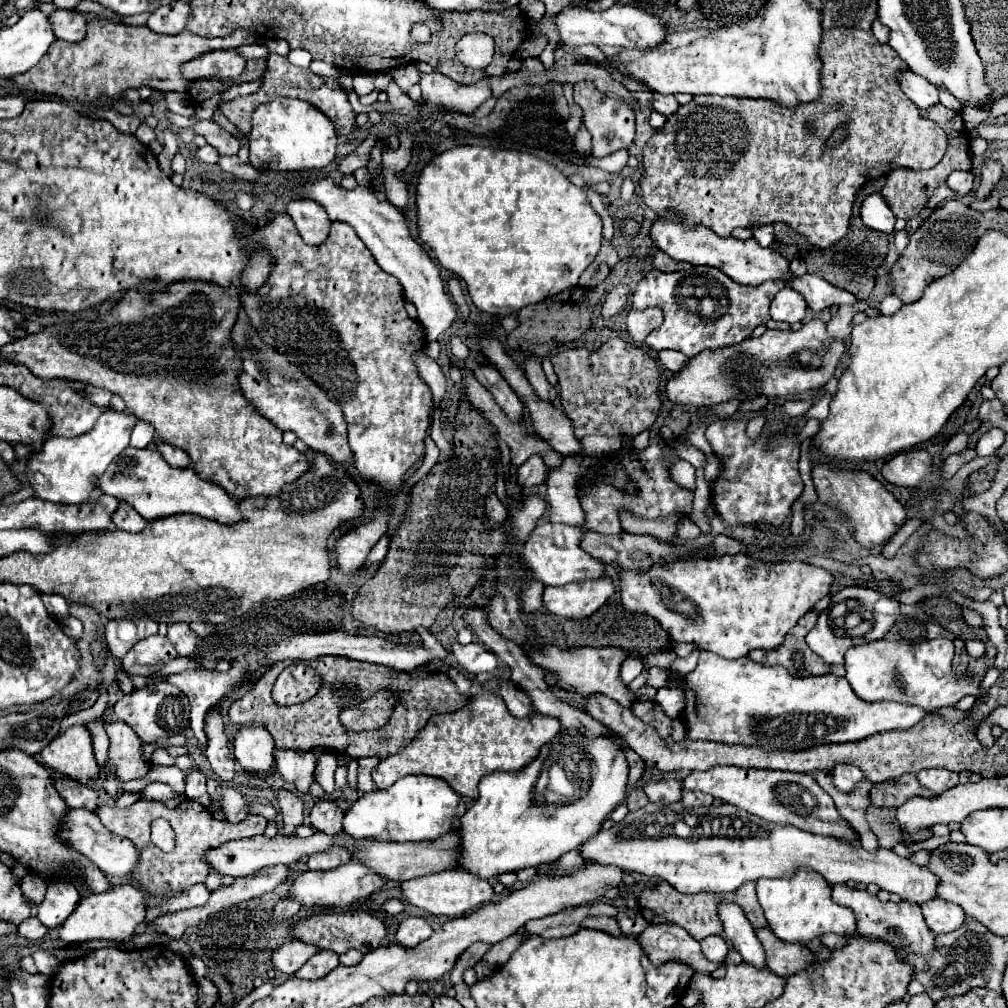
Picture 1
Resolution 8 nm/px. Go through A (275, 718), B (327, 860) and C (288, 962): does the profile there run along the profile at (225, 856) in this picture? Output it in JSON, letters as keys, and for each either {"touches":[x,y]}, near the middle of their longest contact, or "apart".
{"A":"apart","B":{"touches":[324,851]},"C":"apart"}

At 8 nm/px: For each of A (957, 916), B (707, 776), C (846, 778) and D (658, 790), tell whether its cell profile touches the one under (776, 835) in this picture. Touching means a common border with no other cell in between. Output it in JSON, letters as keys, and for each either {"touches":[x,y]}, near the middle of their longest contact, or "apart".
{"A":{"touches":[928,899]},"B":{"touches":[781,825]},"C":"apart","D":{"touches":[664,804]}}

